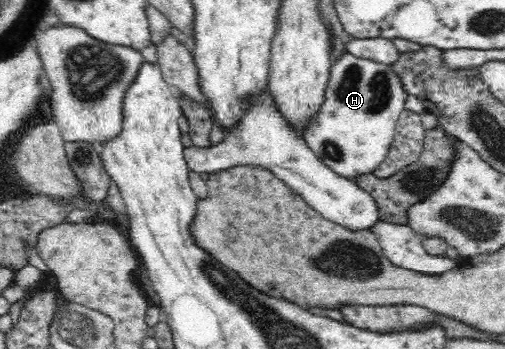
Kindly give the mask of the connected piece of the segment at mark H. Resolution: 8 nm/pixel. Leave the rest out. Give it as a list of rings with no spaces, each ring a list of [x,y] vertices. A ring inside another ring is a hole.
[[[344,52],[332,64],[323,104],[310,117],[309,122],[305,125],[305,130],[300,134],[316,157],[338,175],[354,179],[364,174],[372,174],[389,153],[392,141],[394,141],[397,121],[405,110],[407,94],[399,75],[396,75],[391,65],[363,60],[351,53]]]

